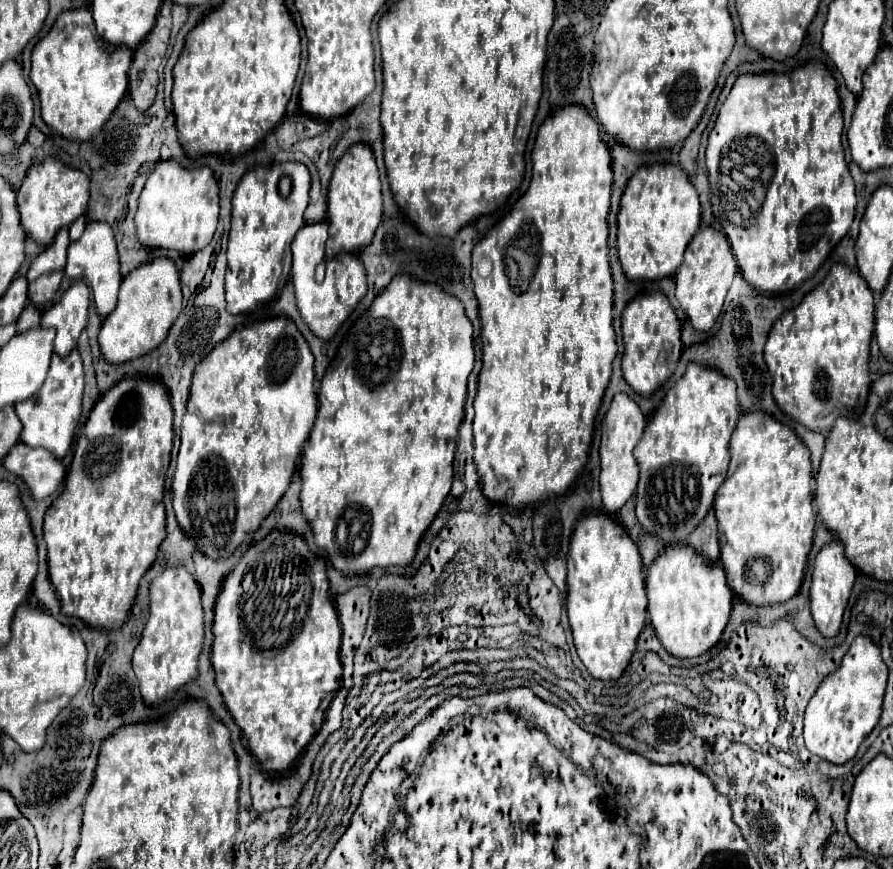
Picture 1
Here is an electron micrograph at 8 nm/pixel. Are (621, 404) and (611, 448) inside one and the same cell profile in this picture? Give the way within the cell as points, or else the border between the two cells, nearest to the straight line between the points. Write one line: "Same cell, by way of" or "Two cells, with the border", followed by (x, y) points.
Same cell, by way of (613, 445)

